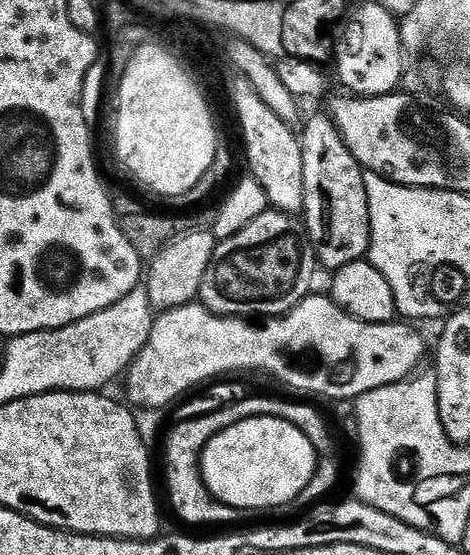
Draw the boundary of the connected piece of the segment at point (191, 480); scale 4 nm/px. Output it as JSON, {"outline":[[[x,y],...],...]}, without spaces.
{"outline":[[[242,396],[239,402],[234,402],[231,406],[198,414],[171,428],[170,435],[166,438],[166,494],[180,521],[187,522],[190,526],[214,526],[217,522],[238,522],[244,518],[243,511],[225,506],[206,487],[206,481],[202,478],[202,453],[217,434],[232,428],[232,424],[240,424],[249,418],[264,417],[267,415],[262,410],[250,410],[250,396]]]}

